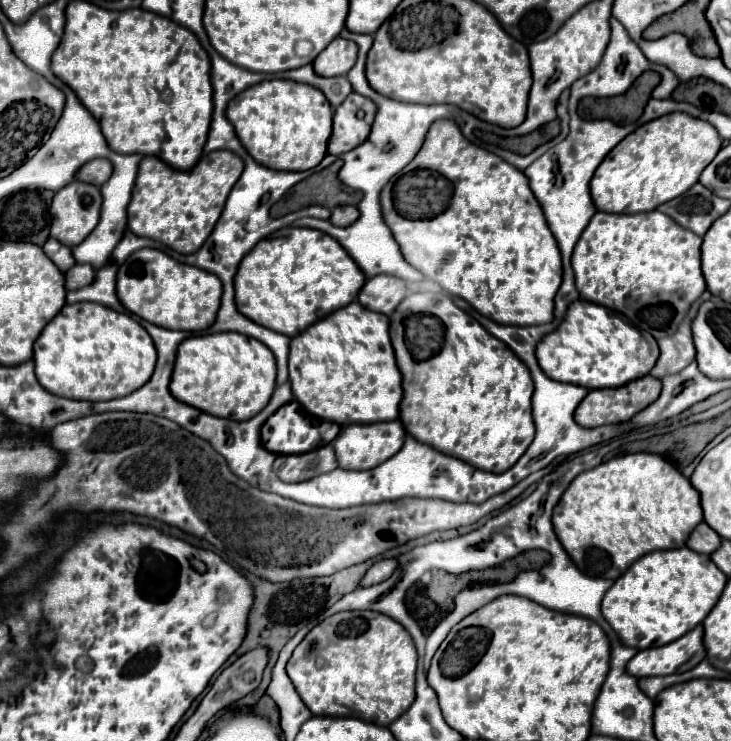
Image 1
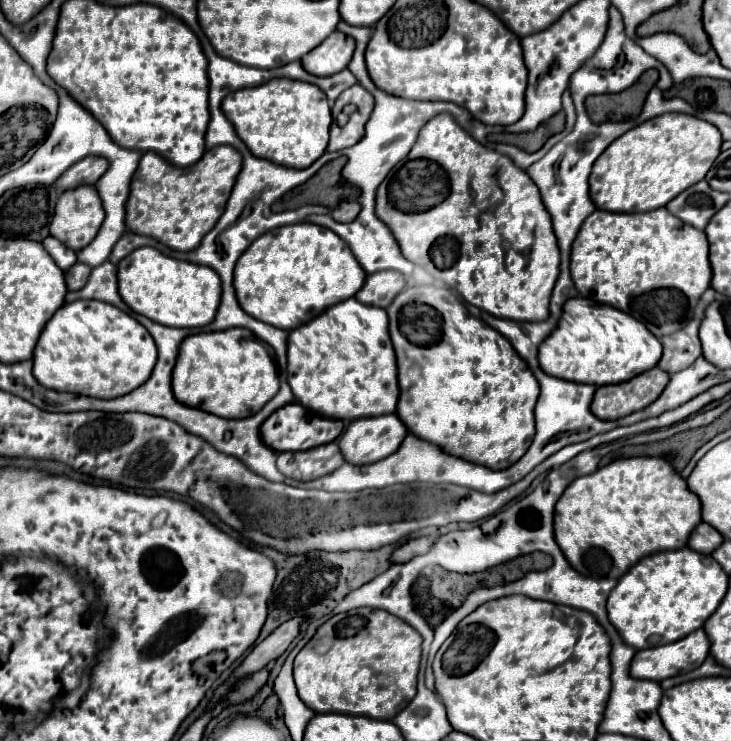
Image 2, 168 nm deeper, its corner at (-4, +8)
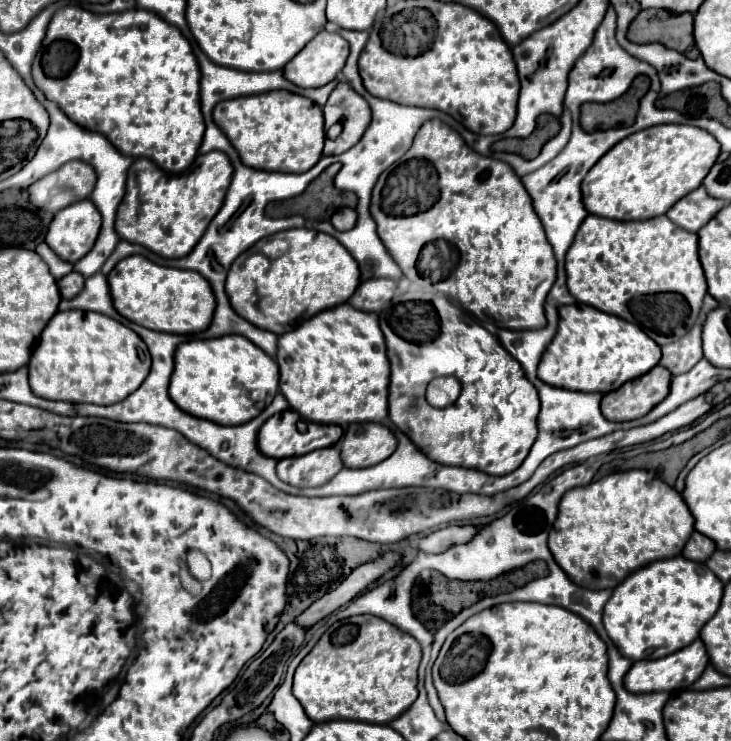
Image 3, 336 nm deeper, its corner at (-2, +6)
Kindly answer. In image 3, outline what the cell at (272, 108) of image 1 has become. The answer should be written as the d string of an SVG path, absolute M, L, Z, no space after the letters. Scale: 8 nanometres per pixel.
M272 90L258 96L222 100L214 112L214 122L234 144L246 166L274 172L306 172L322 158L324 118L320 106L310 98L288 90Z

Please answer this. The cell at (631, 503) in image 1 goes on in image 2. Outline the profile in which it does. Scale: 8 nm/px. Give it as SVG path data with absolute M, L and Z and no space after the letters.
M624 458L594 474L574 480L556 504L554 538L570 566L588 578L622 578L644 556L662 550L678 550L688 542L690 532L702 522L700 500L686 486L686 480L674 472L664 458Z

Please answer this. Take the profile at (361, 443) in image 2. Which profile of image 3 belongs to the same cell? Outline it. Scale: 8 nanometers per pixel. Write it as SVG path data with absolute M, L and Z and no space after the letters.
M354 424L342 438L342 462L346 468L368 468L386 460L396 450L396 436L386 424Z

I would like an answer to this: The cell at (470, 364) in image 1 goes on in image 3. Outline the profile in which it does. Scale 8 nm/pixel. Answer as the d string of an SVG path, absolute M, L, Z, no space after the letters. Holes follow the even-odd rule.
M406 292L392 302L398 306L390 318L400 318L400 326L392 326L396 334L390 330L386 314L380 312L380 328L392 366L388 396L388 418L392 424L434 462L474 468L492 476L504 476L516 470L536 440L536 416L540 408L536 388L526 378L518 360L514 360L486 328L468 322L466 318L472 316L442 294ZM440 376L454 376L462 386L458 400L446 408L430 406L424 396L428 382Z

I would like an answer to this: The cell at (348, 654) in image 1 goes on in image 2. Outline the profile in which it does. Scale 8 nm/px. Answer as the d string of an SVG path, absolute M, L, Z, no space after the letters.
M376 608L332 616L294 660L300 700L316 714L340 712L392 720L416 696L422 636L404 620Z

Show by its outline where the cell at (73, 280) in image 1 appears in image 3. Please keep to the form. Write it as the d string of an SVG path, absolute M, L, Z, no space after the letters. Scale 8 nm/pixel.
M70 272L66 278L58 280L58 288L62 298L74 298L84 288L84 276L78 272Z

